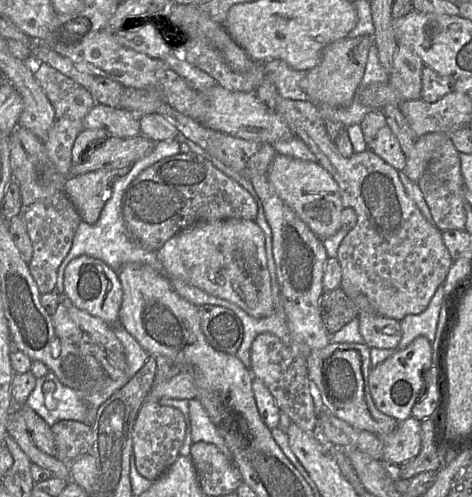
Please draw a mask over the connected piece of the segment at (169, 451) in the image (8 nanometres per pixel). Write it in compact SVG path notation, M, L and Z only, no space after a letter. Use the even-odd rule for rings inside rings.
M146 399L133 425L133 454L138 472L150 481L160 478L176 461L185 439L185 419L174 407Z

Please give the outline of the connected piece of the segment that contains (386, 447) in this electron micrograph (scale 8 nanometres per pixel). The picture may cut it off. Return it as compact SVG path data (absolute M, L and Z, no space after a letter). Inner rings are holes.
M411 415L395 430L377 435L383 444L382 463L398 465L415 458L421 449L421 421Z

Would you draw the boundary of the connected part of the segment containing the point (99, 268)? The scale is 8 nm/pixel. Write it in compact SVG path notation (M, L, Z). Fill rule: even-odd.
M81 255L69 262L64 272L65 295L79 309L95 316L110 326L119 321L123 298L118 271L105 262L88 255Z

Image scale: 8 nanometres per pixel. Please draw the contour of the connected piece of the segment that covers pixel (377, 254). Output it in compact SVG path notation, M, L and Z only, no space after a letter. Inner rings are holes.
M277 90L277 96L273 102L273 105L270 106L270 109L274 110L286 122L286 124L295 136L302 139L308 145L311 151L315 154L317 158L317 163L319 163L323 168L325 168L337 182L344 208L352 208L357 214L357 223L355 227L351 229L344 237L337 251L337 258L342 269L341 288L344 290L344 292L350 297L356 295L357 292L365 294L368 297L372 306L380 315L394 318L399 321L401 321L406 315L419 314L423 312L431 301L439 285L444 283L449 269L453 263L453 260L443 242L442 231L440 231L435 225L432 225L425 219L416 204L408 196L399 178L398 171L369 149L360 153L355 152L349 158L343 157L339 153L336 146L331 141L328 135L325 120L321 115L319 107L310 101L293 101L289 99L284 99L278 95Z

